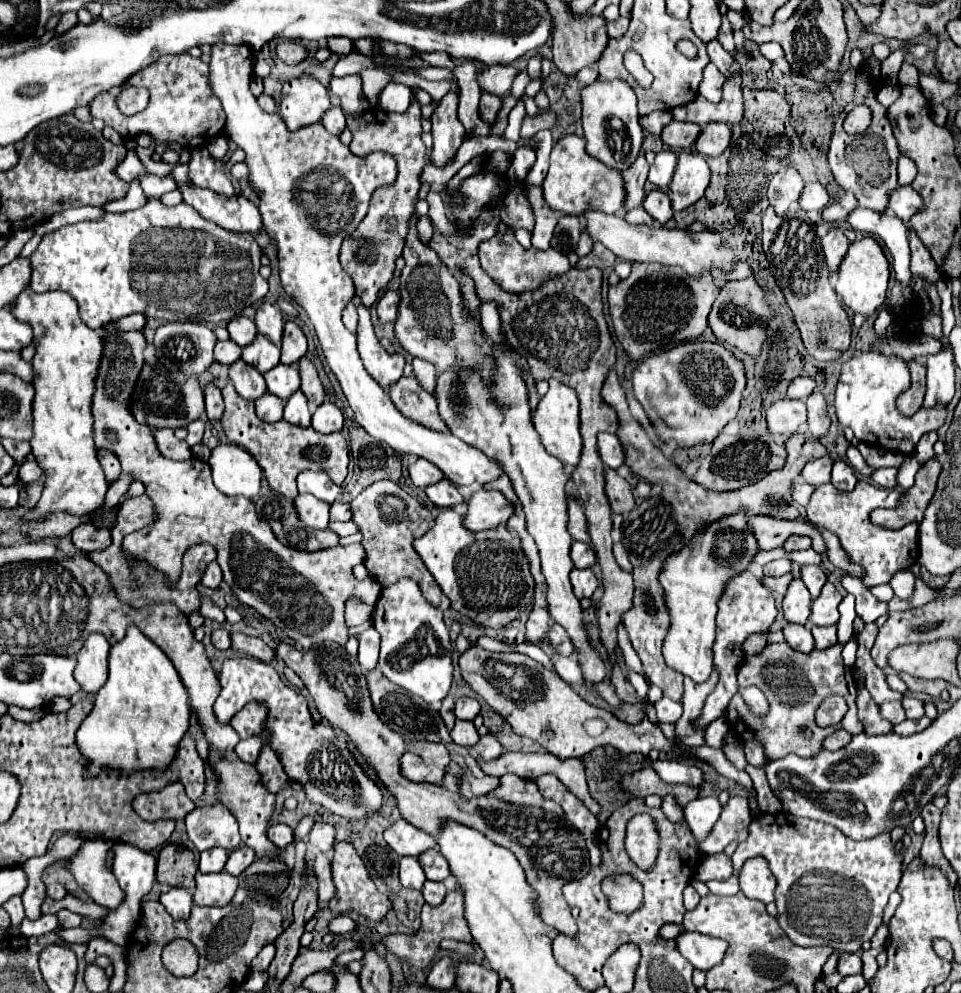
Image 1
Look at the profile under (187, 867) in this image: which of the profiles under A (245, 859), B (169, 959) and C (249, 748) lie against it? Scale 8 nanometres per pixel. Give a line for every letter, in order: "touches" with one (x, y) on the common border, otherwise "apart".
A: apart
B: apart
C: apart

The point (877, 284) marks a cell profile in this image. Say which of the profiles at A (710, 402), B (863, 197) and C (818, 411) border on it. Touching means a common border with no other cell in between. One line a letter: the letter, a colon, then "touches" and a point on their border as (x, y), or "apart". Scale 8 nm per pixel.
A: apart
B: apart
C: apart

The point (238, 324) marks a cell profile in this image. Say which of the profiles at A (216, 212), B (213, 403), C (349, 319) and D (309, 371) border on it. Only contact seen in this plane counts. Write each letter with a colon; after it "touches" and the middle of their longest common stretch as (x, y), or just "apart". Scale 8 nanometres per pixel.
A: apart
B: apart
C: apart
D: apart

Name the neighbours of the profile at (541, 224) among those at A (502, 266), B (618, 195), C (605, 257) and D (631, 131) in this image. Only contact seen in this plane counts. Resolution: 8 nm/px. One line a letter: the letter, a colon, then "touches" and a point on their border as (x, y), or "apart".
A: touches (541, 249)
B: touches (545, 199)
C: apart
D: apart

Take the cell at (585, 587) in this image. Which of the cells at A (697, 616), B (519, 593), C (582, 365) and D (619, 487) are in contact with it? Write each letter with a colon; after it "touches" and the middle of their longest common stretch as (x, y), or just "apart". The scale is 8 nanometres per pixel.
A: apart
B: apart
C: touches (597, 574)
D: apart

